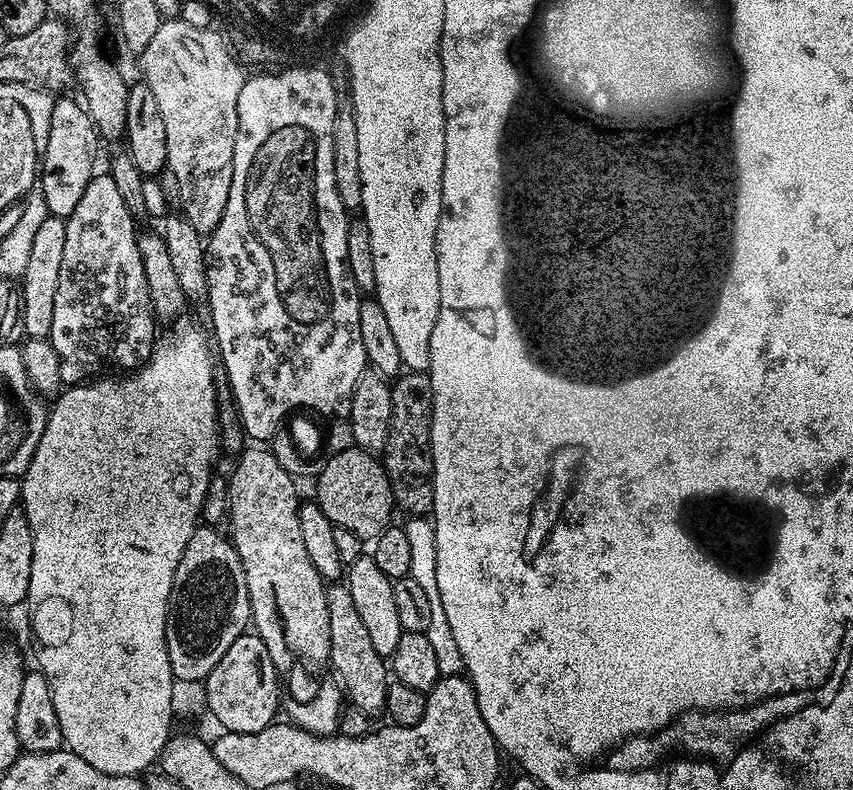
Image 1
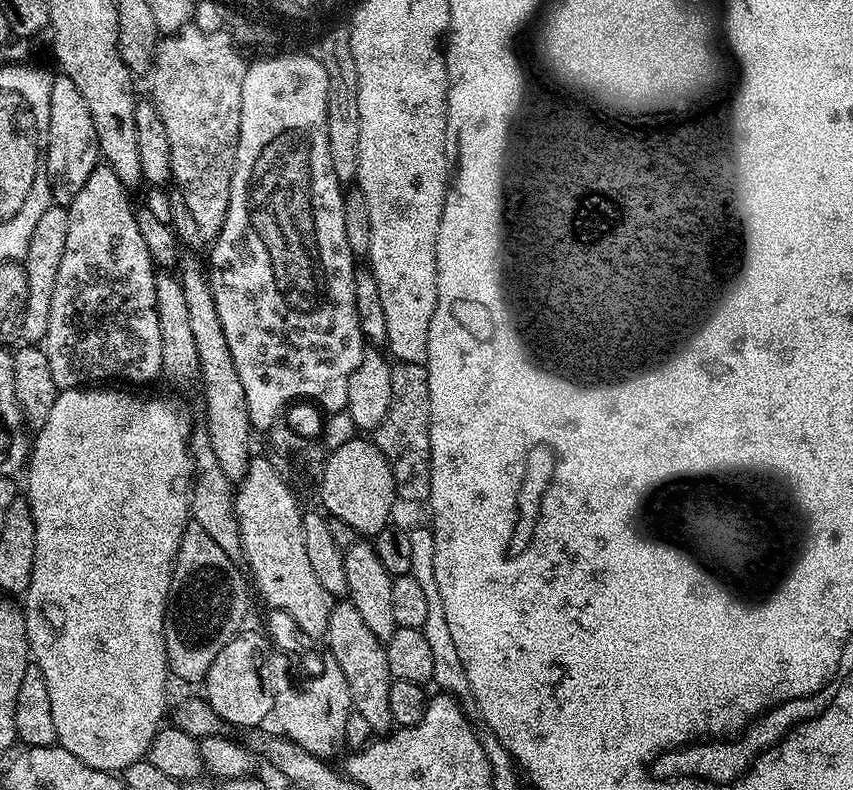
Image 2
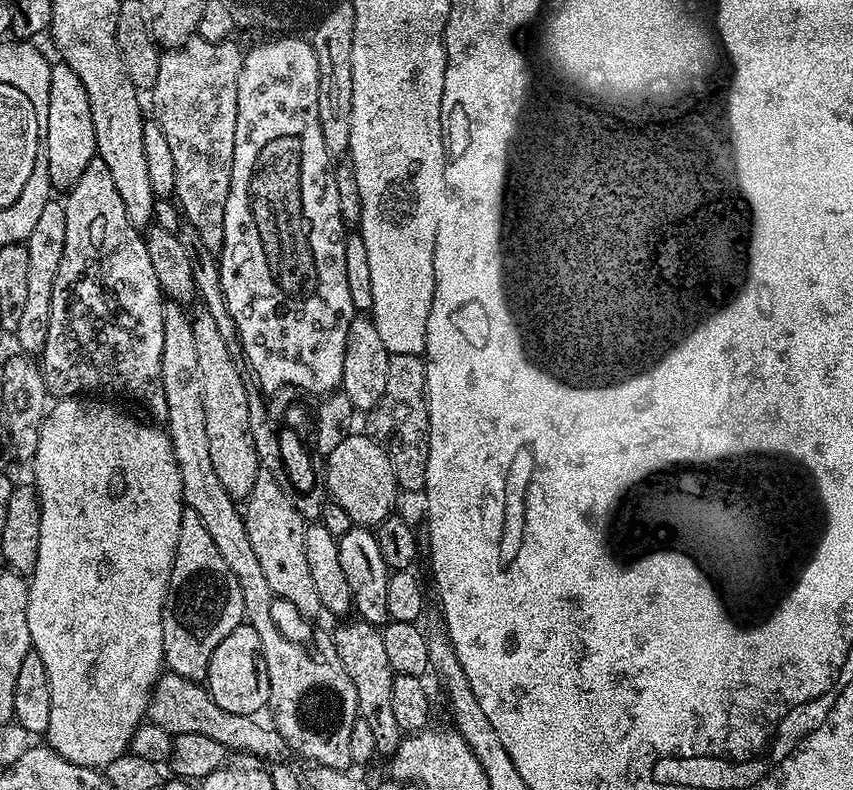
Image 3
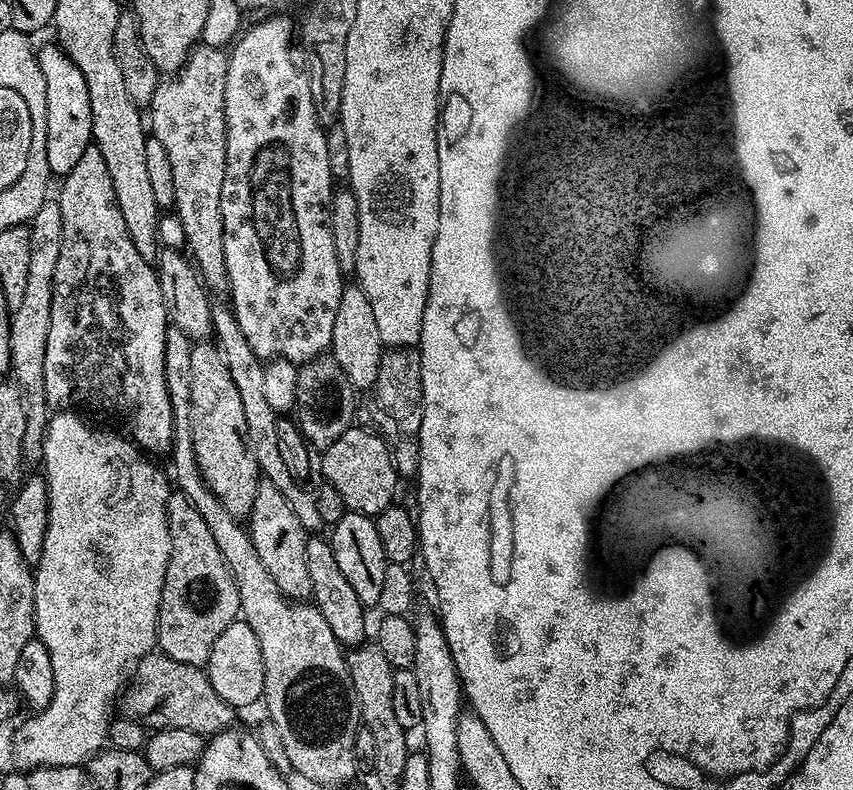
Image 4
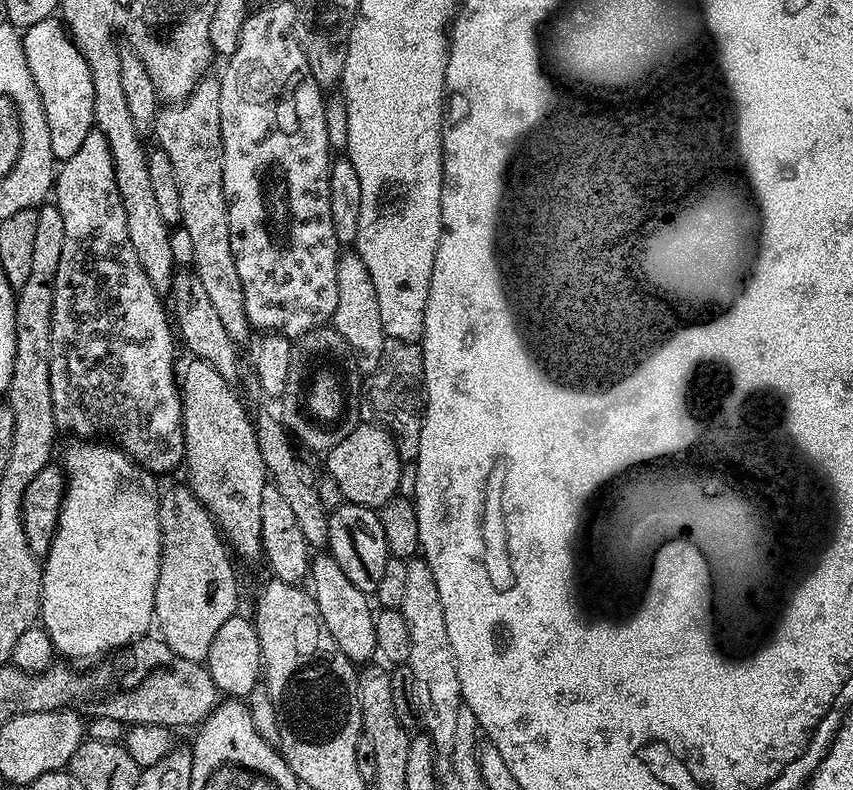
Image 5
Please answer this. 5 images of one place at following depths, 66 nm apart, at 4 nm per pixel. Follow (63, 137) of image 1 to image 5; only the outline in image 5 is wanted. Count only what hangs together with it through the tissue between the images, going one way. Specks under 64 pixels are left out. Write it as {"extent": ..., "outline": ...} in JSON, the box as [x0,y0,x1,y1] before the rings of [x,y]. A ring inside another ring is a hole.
{"extent":[22,18,94,162],"outline":[[[49,18],[23,29],[22,39],[26,66],[30,66],[30,74],[34,74],[34,86],[38,86],[38,94],[42,98],[46,126],[50,126],[50,150],[54,150],[54,158],[58,162],[69,160],[82,146],[86,134],[94,131],[94,78],[90,76],[90,66],[86,66],[86,58],[82,58],[78,46],[68,35],[68,29],[59,19]]]}

